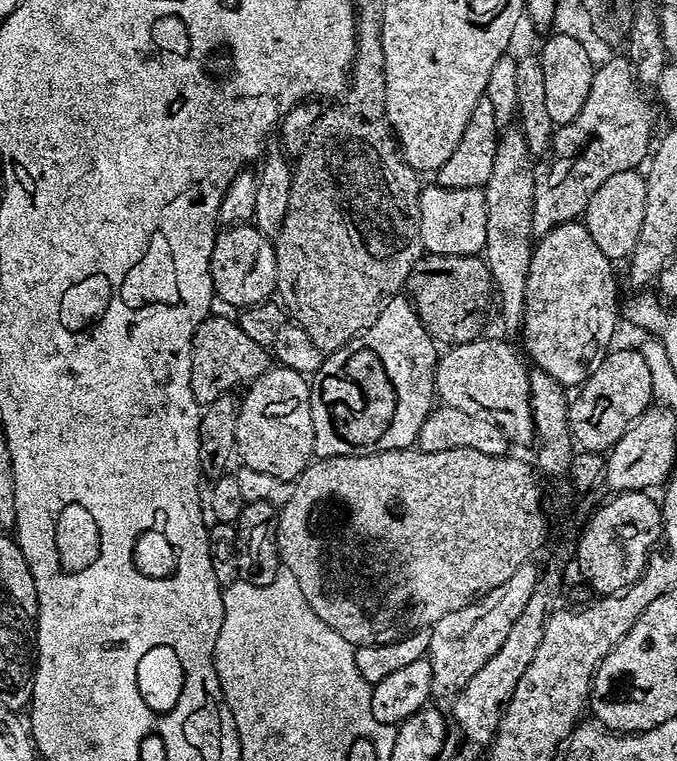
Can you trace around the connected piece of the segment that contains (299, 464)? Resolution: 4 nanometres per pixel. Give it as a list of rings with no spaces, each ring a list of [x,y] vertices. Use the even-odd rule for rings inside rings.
[[[269,366],[257,380],[247,385],[241,399],[241,413],[238,414],[236,452],[244,459],[248,468],[264,476],[281,476],[291,481],[312,463],[314,446],[314,418],[312,417],[312,384],[309,377],[283,366]]]

